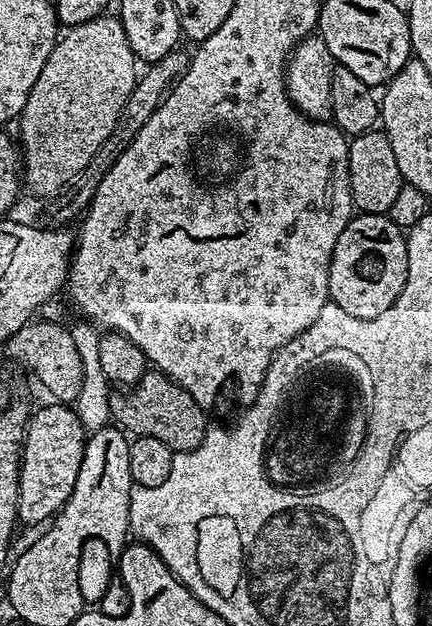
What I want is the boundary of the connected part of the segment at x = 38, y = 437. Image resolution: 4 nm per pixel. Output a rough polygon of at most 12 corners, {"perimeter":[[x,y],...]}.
{"perimeter":[[67,403],[30,414],[18,520],[50,522],[73,495],[89,433]]}

